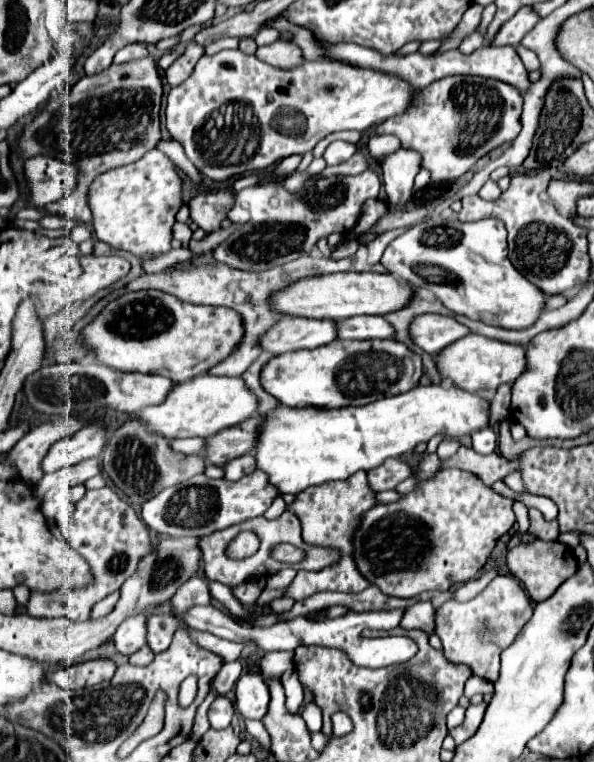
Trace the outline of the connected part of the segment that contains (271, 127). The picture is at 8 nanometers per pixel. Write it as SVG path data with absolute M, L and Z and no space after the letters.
M240 50L202 56L188 80L172 88L166 104L166 128L178 140L198 172L212 182L226 182L248 172L262 172L292 154L310 152L322 138L340 130L364 132L392 116L404 114L414 88L396 76L330 60L306 60L292 70L280 70Z

